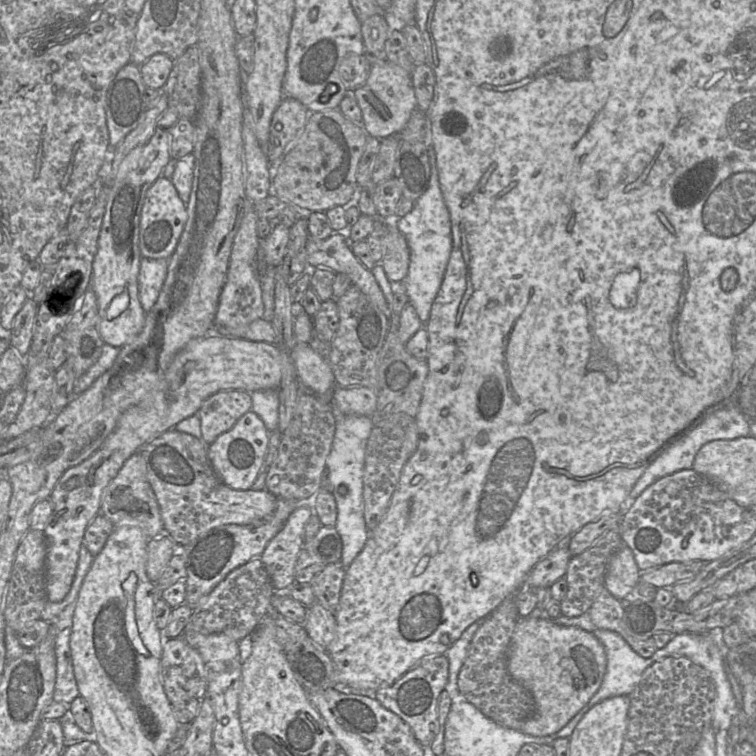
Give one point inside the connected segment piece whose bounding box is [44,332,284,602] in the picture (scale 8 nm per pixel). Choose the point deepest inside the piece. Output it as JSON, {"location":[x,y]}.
{"location":[206,365]}

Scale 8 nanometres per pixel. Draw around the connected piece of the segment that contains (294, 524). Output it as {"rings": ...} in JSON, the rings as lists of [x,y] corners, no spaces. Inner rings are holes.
{"rings":[[[298,503],[283,528],[268,542],[259,557],[276,592],[287,591],[288,587],[295,582],[295,565],[305,541],[305,526],[313,514],[310,503]]]}

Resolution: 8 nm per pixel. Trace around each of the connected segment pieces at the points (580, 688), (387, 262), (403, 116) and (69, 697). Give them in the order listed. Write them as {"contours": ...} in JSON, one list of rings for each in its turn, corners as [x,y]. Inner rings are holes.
{"contours":[[[[519,617],[507,652],[507,669],[513,679],[531,692],[535,701],[535,713],[524,722],[521,731],[540,737],[561,730],[599,689],[606,666],[605,648],[592,633],[575,626],[558,625],[546,619]]],[[[393,223],[385,237],[385,255],[381,265],[388,280],[393,283],[404,283],[410,262],[410,250],[406,238]]],[[[387,59],[373,64],[365,83],[353,93],[362,110],[362,127],[368,136],[378,139],[398,135],[418,106],[412,83],[412,73]]],[[[67,627],[59,631],[55,638],[56,681],[53,700],[65,705],[70,705],[80,696],[73,671],[70,649],[71,632],[72,629]]]]}

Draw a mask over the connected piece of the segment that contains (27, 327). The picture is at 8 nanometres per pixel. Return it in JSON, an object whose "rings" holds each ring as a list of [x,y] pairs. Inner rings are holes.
{"rings":[[[29,295],[15,316],[10,331],[6,331],[10,346],[18,350],[21,355],[27,356],[30,351],[37,311],[38,304]]]}

